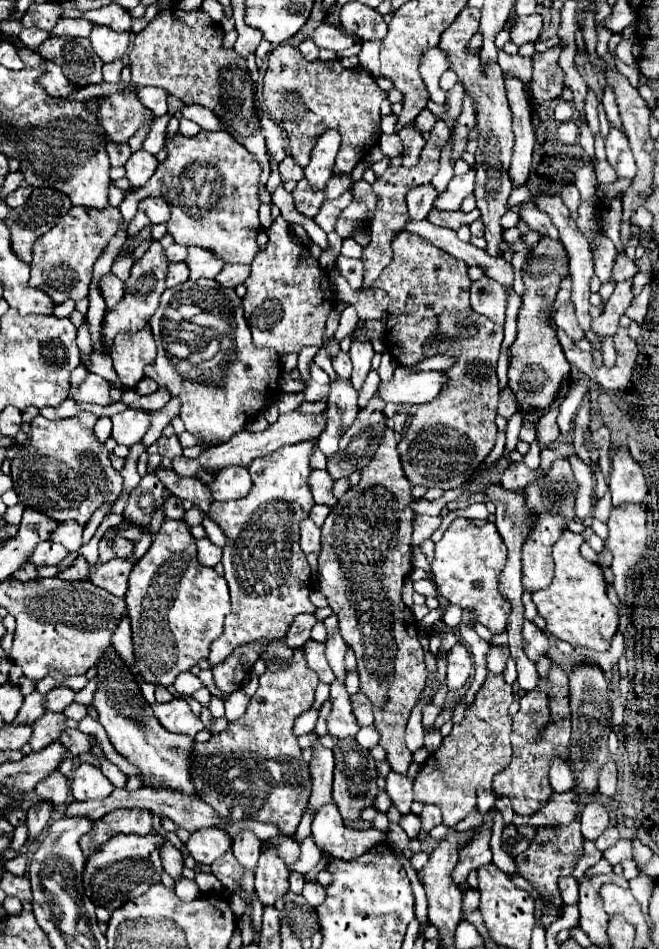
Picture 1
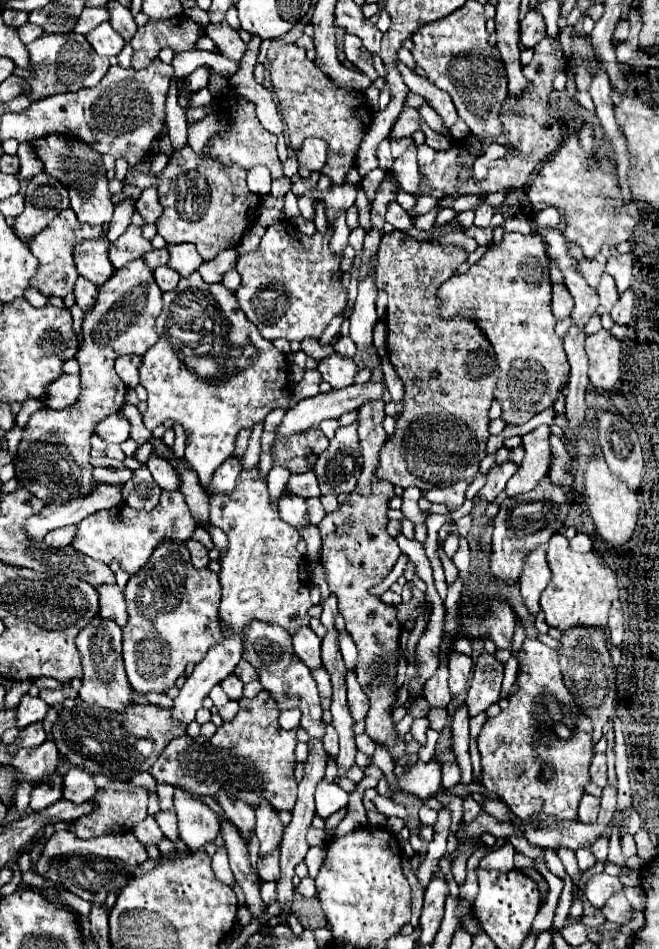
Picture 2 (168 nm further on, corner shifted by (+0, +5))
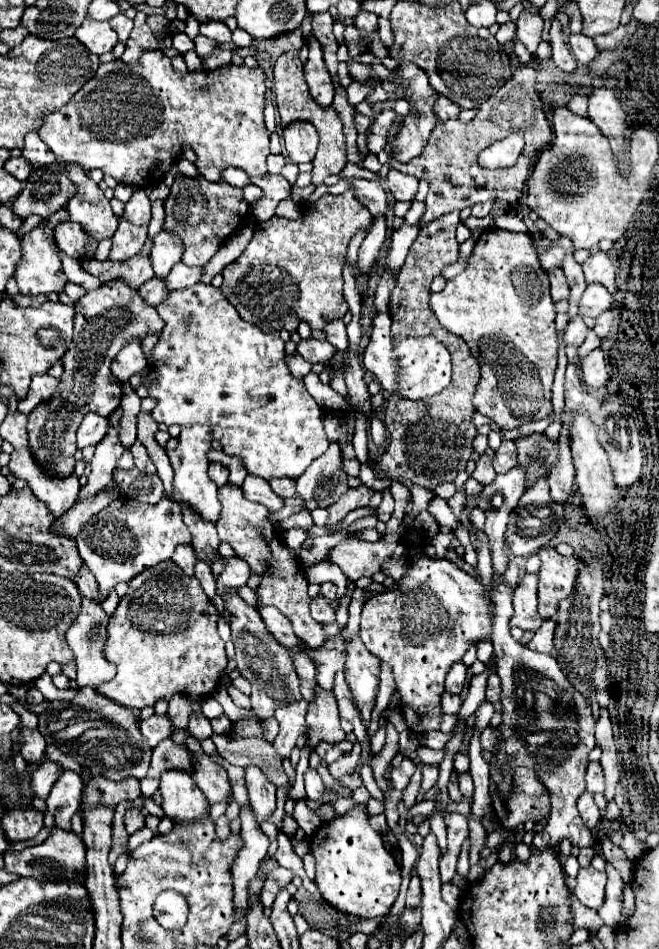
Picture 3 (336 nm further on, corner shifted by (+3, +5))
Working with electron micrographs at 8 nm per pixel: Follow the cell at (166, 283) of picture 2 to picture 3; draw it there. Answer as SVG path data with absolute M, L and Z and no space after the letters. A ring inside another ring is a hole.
M153 277L153 279L145 281L139 287L139 293L153 307L159 305L159 301L165 301L169 297L169 289L167 289L167 285L163 285L163 279L161 277Z

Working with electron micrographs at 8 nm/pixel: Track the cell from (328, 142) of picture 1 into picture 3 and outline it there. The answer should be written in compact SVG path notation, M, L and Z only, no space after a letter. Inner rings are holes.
M293 123L283 129L283 139L287 147L289 159L299 165L299 163L309 163L313 161L319 145L317 131L311 123Z

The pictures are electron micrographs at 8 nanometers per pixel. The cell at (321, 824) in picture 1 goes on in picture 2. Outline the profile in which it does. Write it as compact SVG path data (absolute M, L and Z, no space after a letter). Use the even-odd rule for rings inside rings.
M320 779L316 785L316 813L320 819L330 817L334 811L346 807L348 793L342 791L338 785L328 783L326 779Z

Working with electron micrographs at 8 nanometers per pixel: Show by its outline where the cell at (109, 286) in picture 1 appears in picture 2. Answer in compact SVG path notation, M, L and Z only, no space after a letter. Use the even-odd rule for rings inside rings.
M106 237L88 239L74 245L74 265L78 269L78 275L92 281L94 285L104 285L114 273L114 267L110 265L106 253L108 247L110 241Z

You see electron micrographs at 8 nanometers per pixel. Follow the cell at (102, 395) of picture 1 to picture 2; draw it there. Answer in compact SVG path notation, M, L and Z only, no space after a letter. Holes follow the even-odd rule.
M60 375L46 387L46 397L40 399L48 409L64 409L74 405L78 397L78 375Z

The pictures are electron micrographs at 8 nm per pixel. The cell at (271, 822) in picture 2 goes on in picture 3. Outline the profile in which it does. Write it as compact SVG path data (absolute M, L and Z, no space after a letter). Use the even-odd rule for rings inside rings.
M247 767L247 791L251 799L251 809L255 813L257 825L267 821L269 815L275 811L275 785L267 781L267 777L261 773L259 767Z

